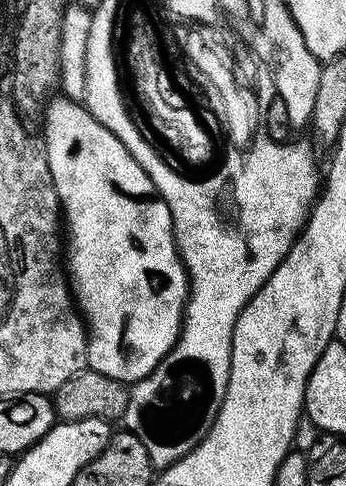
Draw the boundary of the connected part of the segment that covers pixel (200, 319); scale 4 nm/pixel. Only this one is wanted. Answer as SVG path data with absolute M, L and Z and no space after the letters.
M93 75L93 83L86 83L83 103L90 114L133 154L137 164L151 177L161 200L169 206L177 253L189 277L189 298L185 300L185 318L181 321L177 343L150 375L129 387L129 400L123 416L127 430L143 441L154 468L164 469L191 453L191 449L198 447L201 438L211 429L227 393L235 321L255 292L271 277L273 270L285 260L285 254L293 248L293 242L300 235L318 198L319 171L317 175L317 163L313 160L311 148L296 147L293 141L284 143L262 137L249 155L249 164L243 169L237 167L224 178L197 178L187 173L169 173L139 139L135 129L128 123L128 116L115 109L120 104L116 87L97 87L97 75Z

